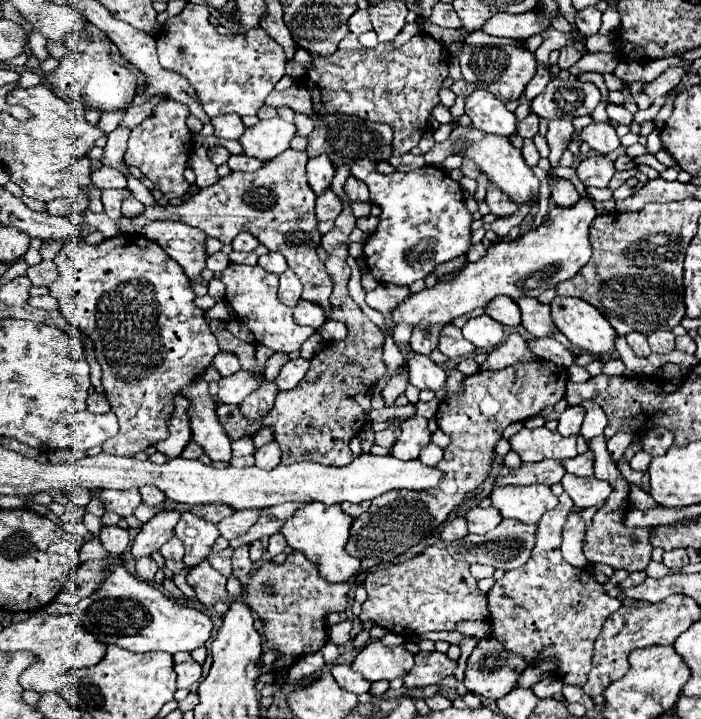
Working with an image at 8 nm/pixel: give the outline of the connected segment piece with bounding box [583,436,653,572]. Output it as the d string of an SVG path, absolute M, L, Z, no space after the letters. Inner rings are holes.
M599 436L597 440L591 440L589 450L593 450L593 454L595 454L595 478L607 480L613 486L613 492L609 494L607 502L593 516L591 526L587 526L587 536L585 536L585 544L583 544L585 558L589 562L601 562L601 564L609 564L611 568L625 568L629 572L645 570L651 560L651 550L653 550L653 546L649 542L651 528L625 524L625 514L627 514L625 502L629 502L627 500L629 498L629 484L623 480L621 472L617 470L615 462L611 460L607 446L605 446L605 438Z

